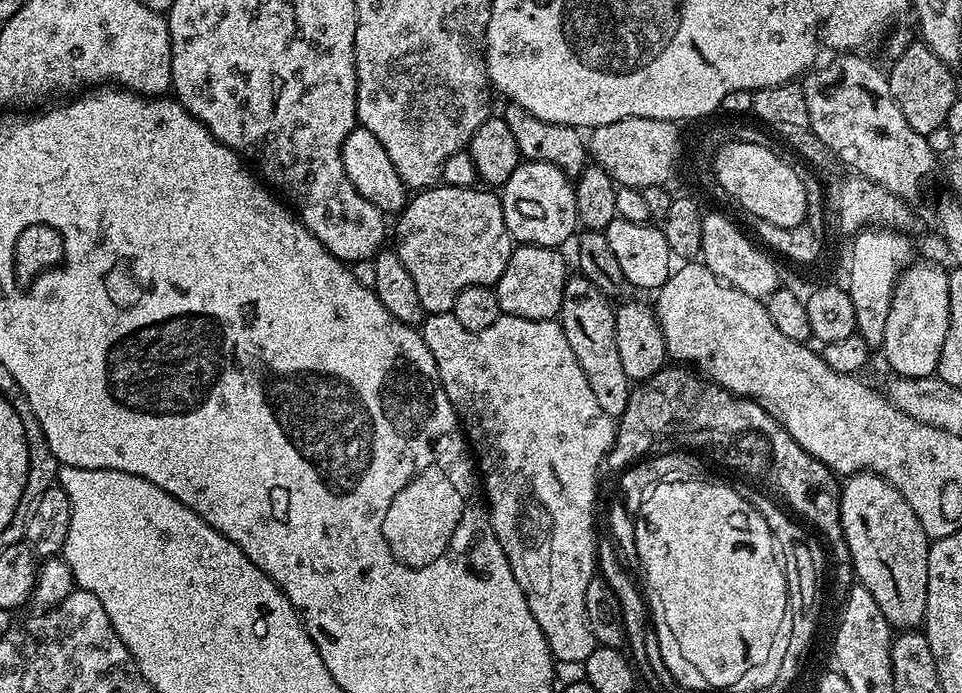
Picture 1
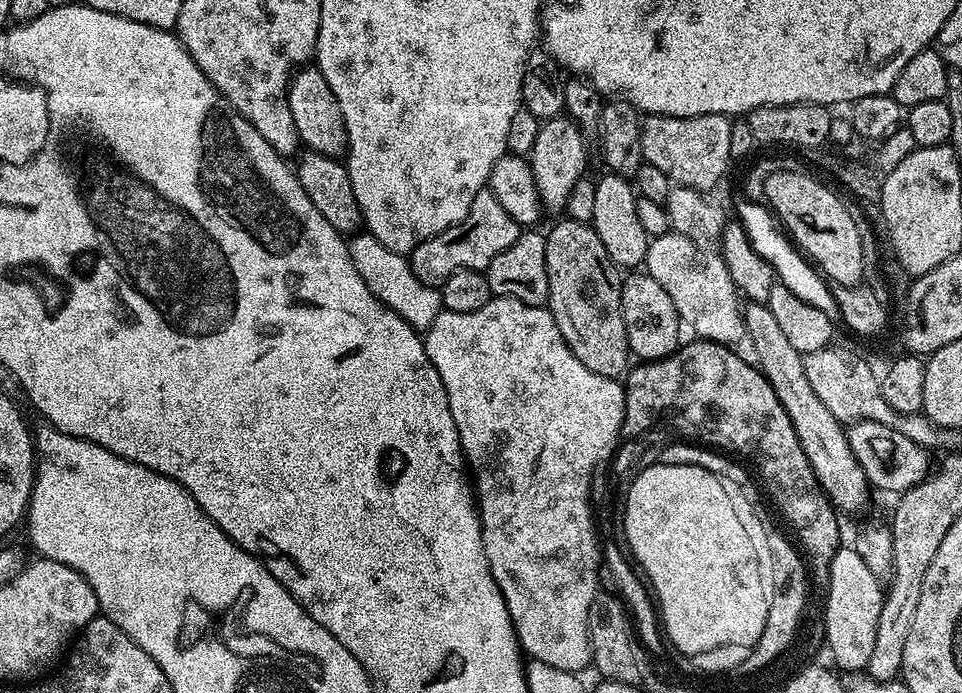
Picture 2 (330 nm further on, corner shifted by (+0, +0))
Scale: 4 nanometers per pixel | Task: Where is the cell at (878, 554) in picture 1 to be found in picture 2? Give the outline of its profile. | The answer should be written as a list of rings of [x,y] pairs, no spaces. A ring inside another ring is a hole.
[[[767,304],[743,305],[744,330],[747,343],[752,343],[755,363],[764,377],[770,382],[774,394],[778,394],[778,402],[790,414],[790,422],[794,426],[794,434],[798,434],[798,442],[802,442],[802,450],[806,450],[806,458],[818,478],[820,487],[828,495],[832,507],[844,512],[860,512],[868,504],[870,485],[862,466],[858,466],[858,458],[850,450],[848,433],[845,425],[826,410],[826,406],[814,394],[810,381],[806,379],[804,356],[785,338],[774,314],[770,314]]]

